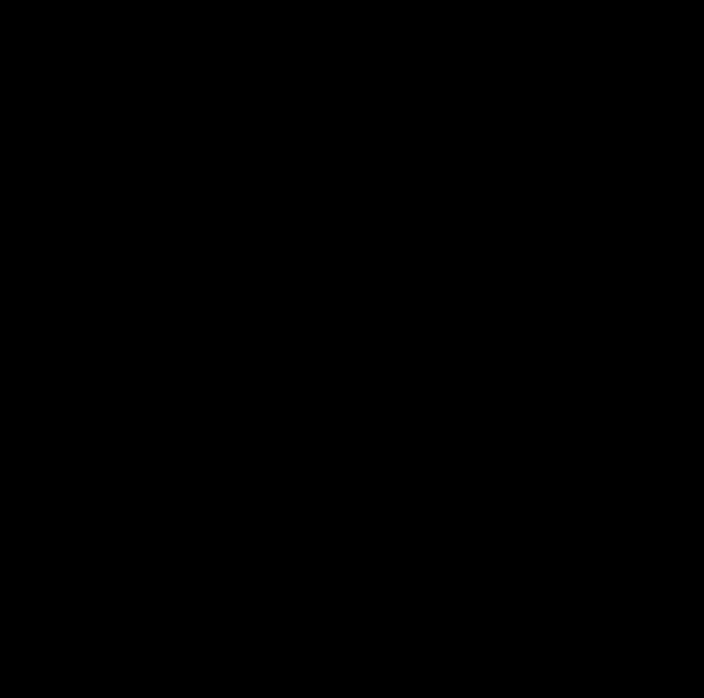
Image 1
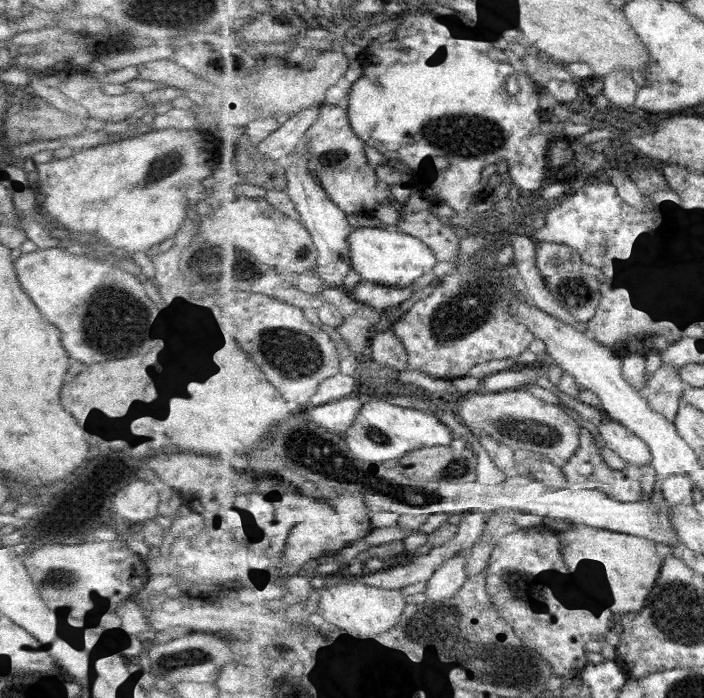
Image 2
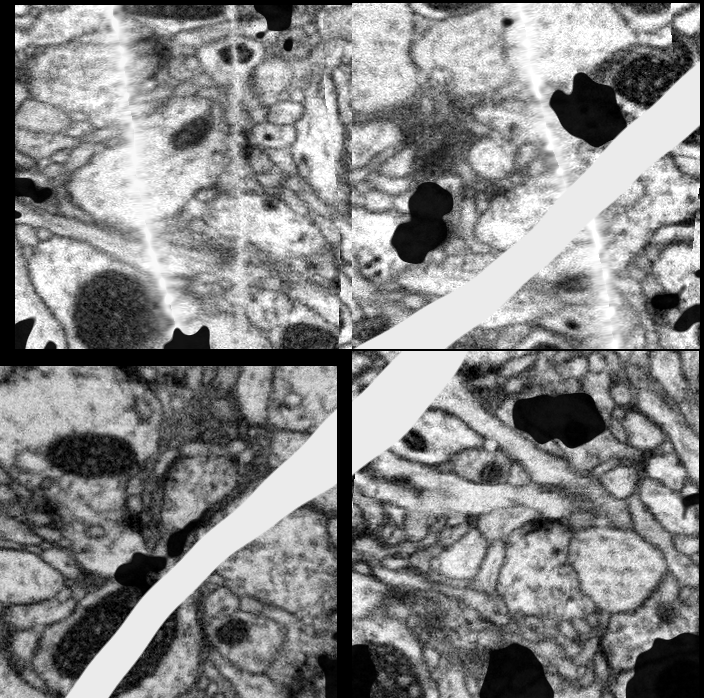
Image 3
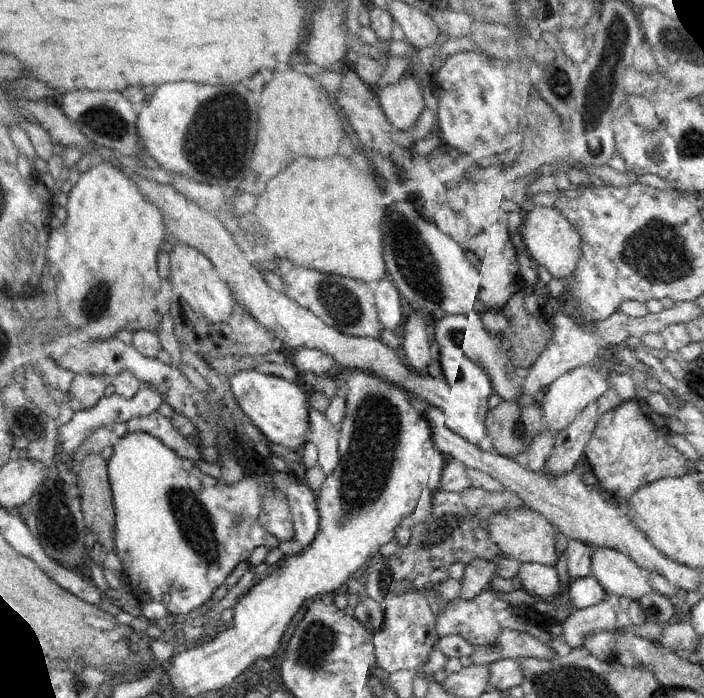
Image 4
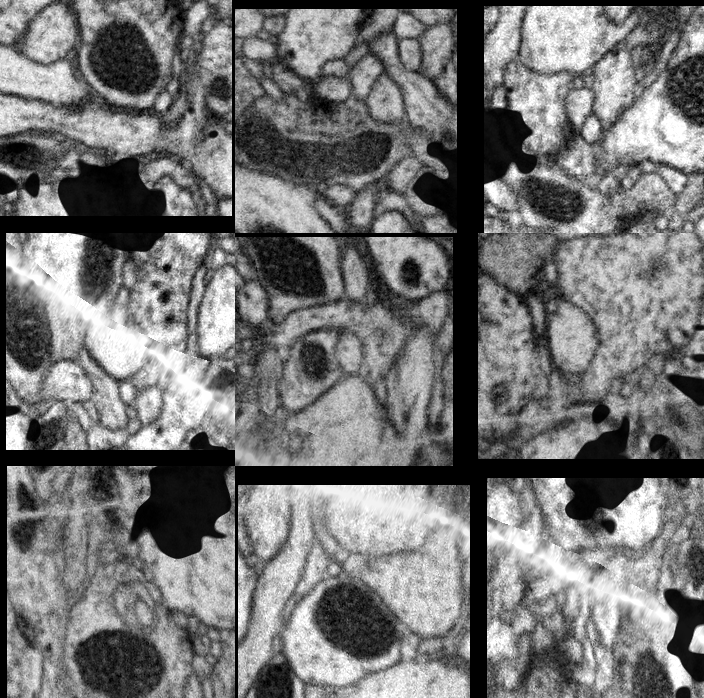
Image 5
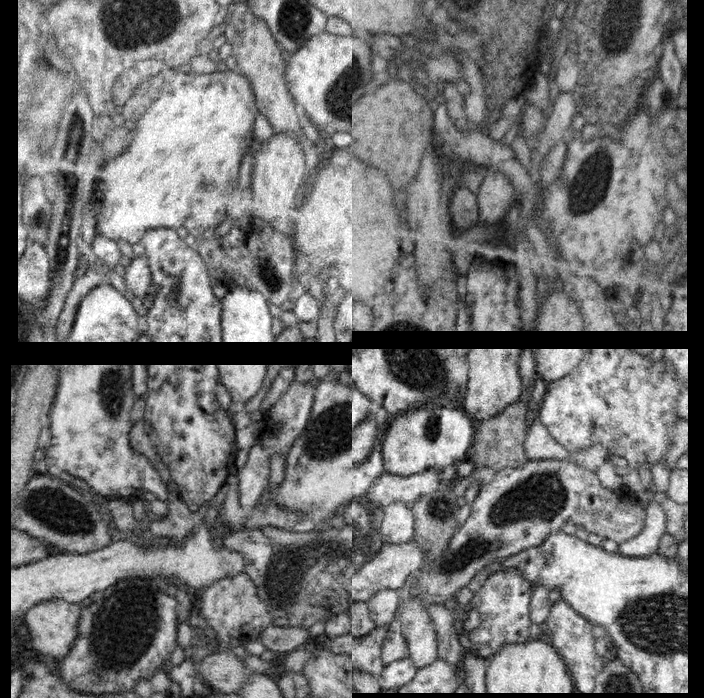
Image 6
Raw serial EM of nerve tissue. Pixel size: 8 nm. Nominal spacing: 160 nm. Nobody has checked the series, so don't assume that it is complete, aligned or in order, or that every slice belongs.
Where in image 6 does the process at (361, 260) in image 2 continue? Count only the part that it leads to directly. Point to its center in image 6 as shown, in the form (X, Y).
(246, 325)

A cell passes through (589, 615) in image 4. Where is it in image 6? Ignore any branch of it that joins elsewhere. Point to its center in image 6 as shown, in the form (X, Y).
(438, 682)

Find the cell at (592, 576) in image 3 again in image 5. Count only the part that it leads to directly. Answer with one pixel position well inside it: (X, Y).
(566, 26)

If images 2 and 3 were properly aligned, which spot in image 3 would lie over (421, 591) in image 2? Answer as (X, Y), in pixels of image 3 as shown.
(417, 590)

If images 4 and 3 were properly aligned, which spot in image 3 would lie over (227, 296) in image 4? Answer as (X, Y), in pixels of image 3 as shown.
(267, 243)

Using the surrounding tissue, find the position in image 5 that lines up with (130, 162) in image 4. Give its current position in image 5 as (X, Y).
(270, 642)

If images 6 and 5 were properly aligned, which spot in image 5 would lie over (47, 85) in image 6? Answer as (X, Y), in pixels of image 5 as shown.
(38, 592)

